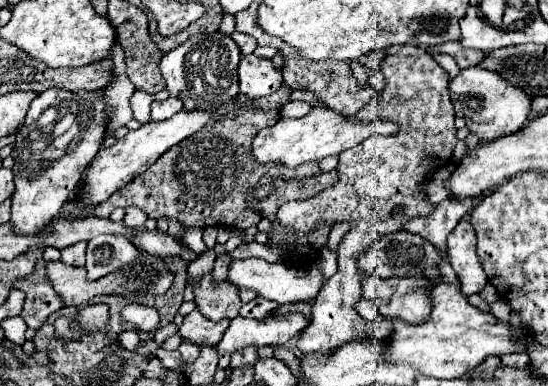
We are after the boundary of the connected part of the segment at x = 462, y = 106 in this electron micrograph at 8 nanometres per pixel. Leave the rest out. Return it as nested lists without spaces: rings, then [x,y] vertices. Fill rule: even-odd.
[[[483,67],[461,69],[459,75],[451,81],[449,91],[455,115],[463,117],[469,131],[475,133],[481,141],[493,141],[497,137],[519,131],[531,113],[531,97],[525,91],[501,79],[501,75],[497,75],[495,71]]]

